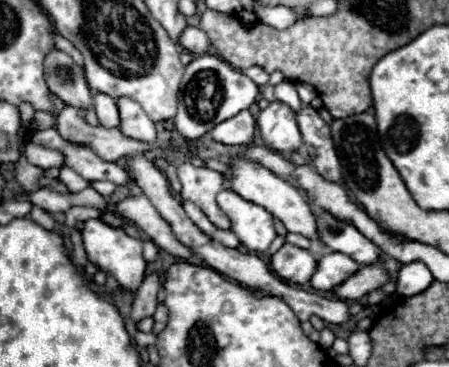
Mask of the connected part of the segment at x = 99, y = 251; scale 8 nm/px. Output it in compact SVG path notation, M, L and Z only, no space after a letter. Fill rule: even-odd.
M88 220L84 222L84 228L82 228L82 242L84 242L88 260L96 264L102 272L112 274L118 280L120 288L134 296L146 272L146 260L142 258L142 240L128 236L124 228L112 228L102 220Z

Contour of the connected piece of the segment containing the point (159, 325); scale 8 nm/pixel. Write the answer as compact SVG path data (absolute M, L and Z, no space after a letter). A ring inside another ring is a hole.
M158 304L158 308L156 308L156 312L154 312L154 334L158 334L158 332L162 332L164 330L164 326L166 326L166 322L168 322L168 308L164 306L164 304Z

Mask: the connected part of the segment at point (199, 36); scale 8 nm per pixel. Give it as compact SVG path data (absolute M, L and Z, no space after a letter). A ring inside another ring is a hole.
M188 26L184 30L184 34L180 36L180 44L182 48L186 48L194 58L196 56L202 56L208 52L210 48L210 38L206 36L206 32L202 32L200 28L194 28L194 26Z

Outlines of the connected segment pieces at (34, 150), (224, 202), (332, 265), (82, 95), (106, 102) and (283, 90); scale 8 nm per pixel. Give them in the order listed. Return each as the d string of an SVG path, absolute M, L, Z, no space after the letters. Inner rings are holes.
M26 144L26 160L42 170L48 170L48 168L60 168L62 166L62 160L64 156L56 150L48 150L48 148L42 148L38 144Z
M222 190L216 198L220 210L230 218L234 234L252 252L264 252L276 238L274 218L262 206L244 200L232 190Z
M330 252L318 260L318 270L310 280L312 288L322 290L322 292L330 292L332 288L336 288L336 284L342 284L358 268L362 268L362 266L354 260L350 260L350 256Z
M52 50L44 62L44 76L50 92L54 92L64 104L82 112L92 108L92 92L84 78L84 68L74 64L68 54Z
M96 94L94 96L94 110L98 116L98 122L104 128L118 128L120 126L120 116L118 116L118 104L114 98L106 94Z
M284 80L280 82L278 86L274 86L274 94L280 102L288 104L294 112L300 112L302 108L302 100L298 98L298 92L296 92L296 86L290 82L290 80Z

